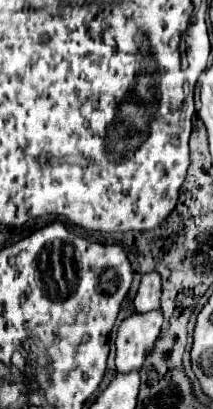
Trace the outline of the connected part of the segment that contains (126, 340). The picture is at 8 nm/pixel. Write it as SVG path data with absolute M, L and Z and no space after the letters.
M149 310L145 314L133 312L125 318L117 330L117 370L131 372L139 370L145 362L147 352L155 346L161 332L163 314L161 310Z

